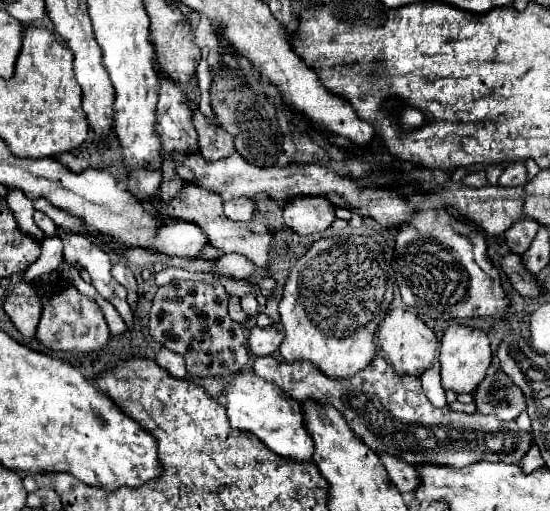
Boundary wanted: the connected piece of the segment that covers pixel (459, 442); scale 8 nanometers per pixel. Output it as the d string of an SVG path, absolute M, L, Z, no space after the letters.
M273 356L257 358L253 372L267 382L277 384L299 402L313 398L335 406L371 450L385 450L385 454L399 456L409 464L441 462L447 466L465 466L467 462L477 462L481 458L517 464L533 446L533 436L521 430L513 420L505 422L493 414L465 414L449 408L435 408L427 400L417 376L393 374L381 356L375 356L365 370L345 382L325 378L319 370L313 370L309 362L285 366L285 362Z

